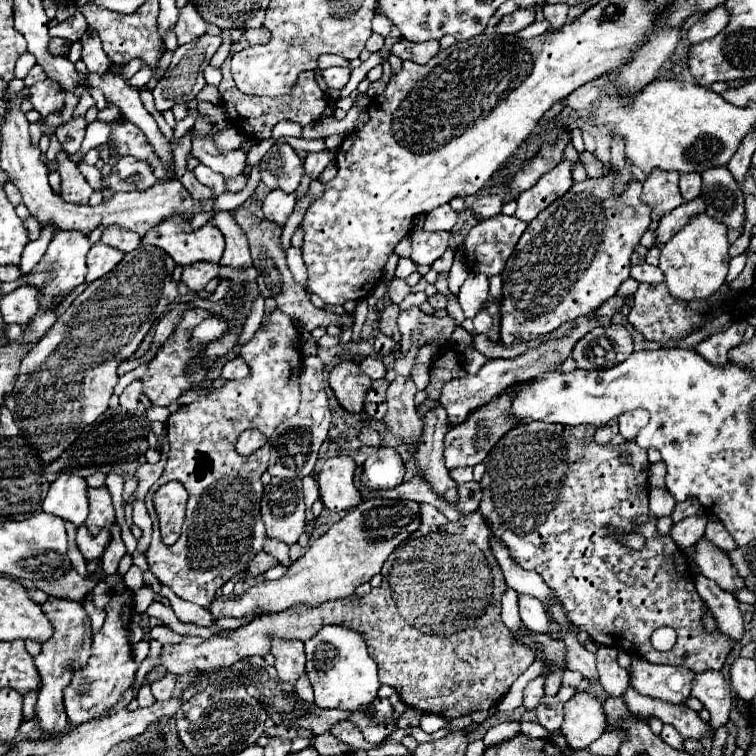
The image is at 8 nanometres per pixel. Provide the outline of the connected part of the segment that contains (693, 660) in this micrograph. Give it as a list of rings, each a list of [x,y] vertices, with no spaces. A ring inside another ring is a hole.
[[[543,421],[521,423],[505,433],[485,459],[487,469],[481,479],[483,499],[479,503],[481,515],[489,521],[493,535],[509,549],[511,559],[523,569],[537,571],[563,603],[571,625],[579,631],[587,631],[595,643],[629,651],[649,663],[689,667],[691,671],[721,669],[735,643],[719,631],[703,631],[701,615],[705,603],[695,591],[687,555],[669,535],[663,537],[657,533],[655,521],[645,525],[633,523],[633,517],[647,513],[647,451],[635,441],[623,441],[617,447],[611,443],[597,445],[593,443],[593,433],[595,427],[587,425],[567,427]],[[621,453],[629,453],[631,459],[619,461],[617,457]],[[605,525],[619,531],[639,531],[645,535],[647,543],[641,551],[627,549],[617,539],[603,537]],[[663,625],[677,631],[677,643],[667,653],[659,653],[651,645],[651,633]]]

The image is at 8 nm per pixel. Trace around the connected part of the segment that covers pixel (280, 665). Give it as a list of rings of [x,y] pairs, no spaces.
[[[275,639],[275,643],[271,643],[271,653],[275,655],[275,669],[279,673],[279,679],[295,685],[297,679],[305,673],[303,643]]]

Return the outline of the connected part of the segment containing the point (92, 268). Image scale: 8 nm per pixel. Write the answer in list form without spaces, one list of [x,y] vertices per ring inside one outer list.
[[[97,241],[87,255],[87,281],[95,281],[109,273],[119,263],[119,259],[123,259],[123,255],[123,251]]]

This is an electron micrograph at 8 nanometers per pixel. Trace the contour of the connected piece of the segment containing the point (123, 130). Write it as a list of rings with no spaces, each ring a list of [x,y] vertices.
[[[123,121],[121,125],[117,125],[115,131],[111,133],[109,145],[115,145],[119,155],[133,155],[139,159],[147,159],[147,163],[151,163],[151,167],[155,167],[157,179],[169,179],[171,177],[167,173],[167,169],[159,163],[159,159],[155,159],[155,151],[147,143],[143,131],[139,131],[133,123]]]

